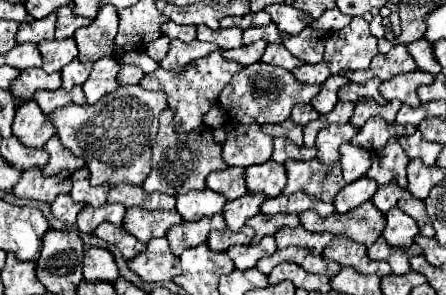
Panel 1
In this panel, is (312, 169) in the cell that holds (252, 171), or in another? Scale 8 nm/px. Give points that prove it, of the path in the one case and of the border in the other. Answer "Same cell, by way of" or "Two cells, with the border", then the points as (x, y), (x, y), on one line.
Two cells, with the border (282, 193), (283, 188), (286, 186), (288, 180), (287, 171), (284, 164)

